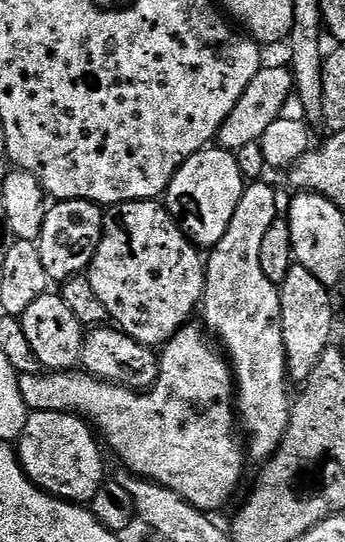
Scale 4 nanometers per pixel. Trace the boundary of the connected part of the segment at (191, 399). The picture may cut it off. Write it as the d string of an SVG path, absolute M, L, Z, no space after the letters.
M187 324L161 347L158 379L156 384L145 392L117 386L114 382L106 382L78 368L65 372L23 374L19 377L18 383L26 409L31 412L64 410L67 414L81 416L96 427L104 442L106 437L105 445L107 447L110 445L118 453L119 460L126 465L123 467L129 473L160 483L164 488L178 493L197 510L203 512L218 510L233 496L234 489L242 478L242 465L248 462L248 458L244 453L243 439L242 442L238 439L239 427L236 425L234 407L236 379L233 369L225 353L218 348L213 350L210 347L211 339L201 329L199 330L194 324Z

